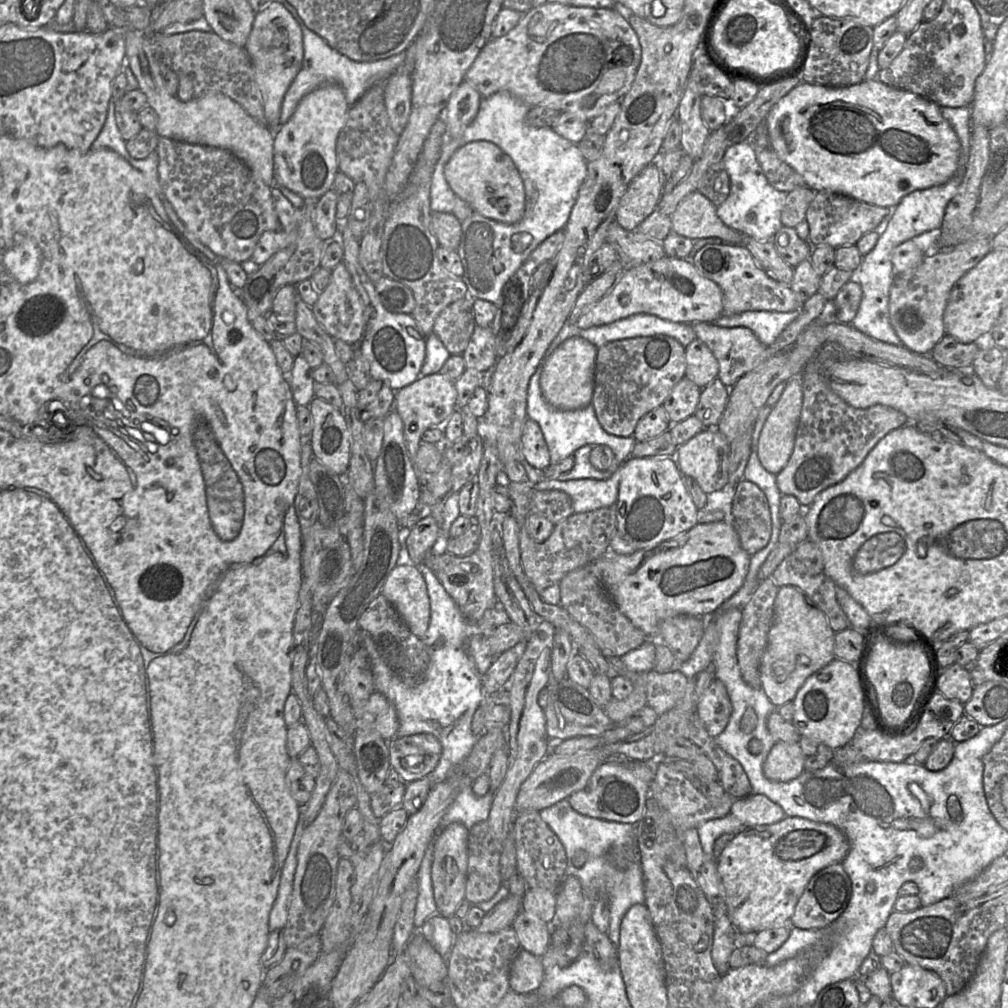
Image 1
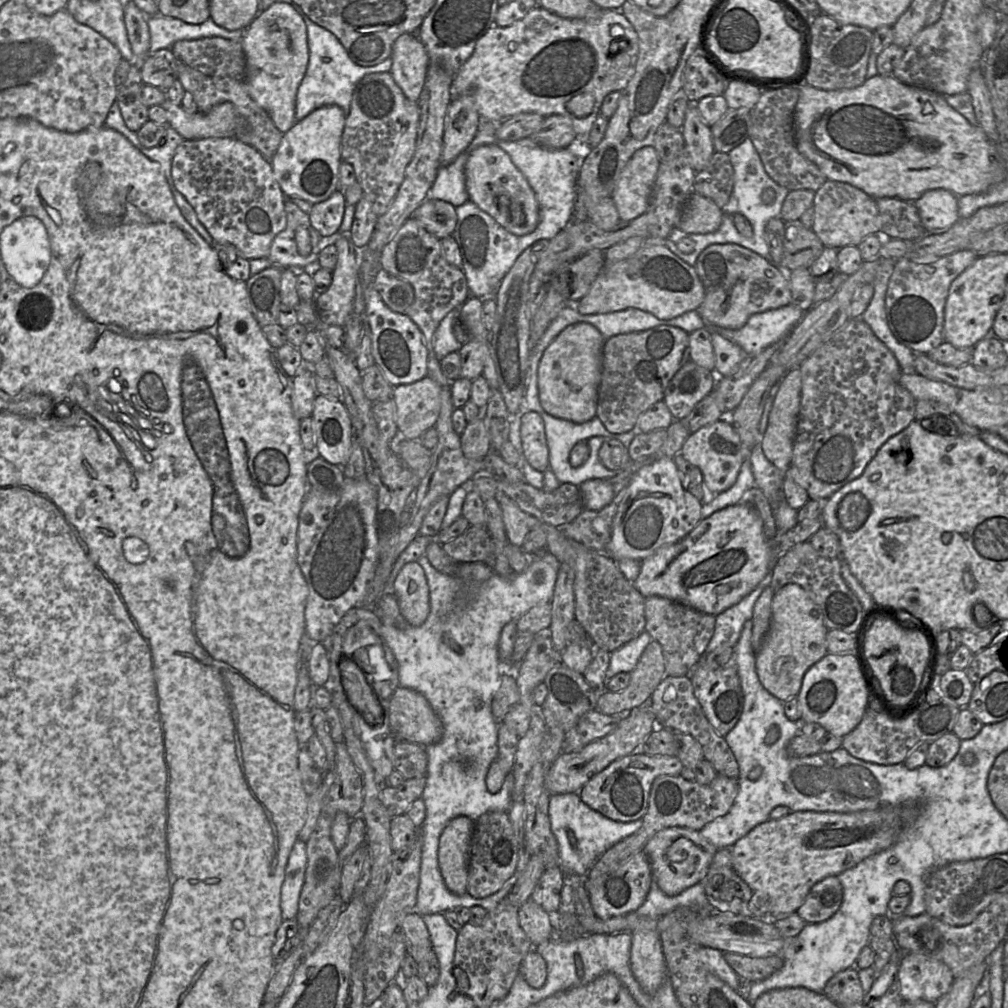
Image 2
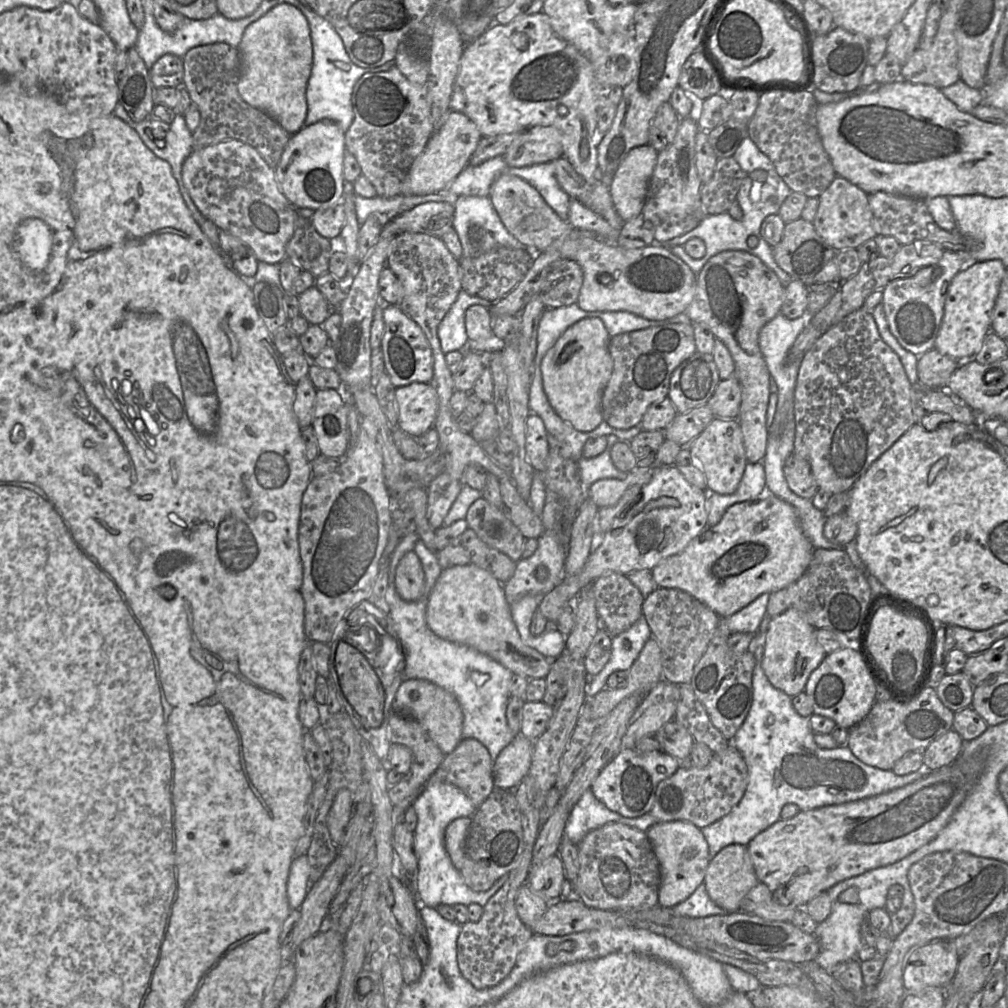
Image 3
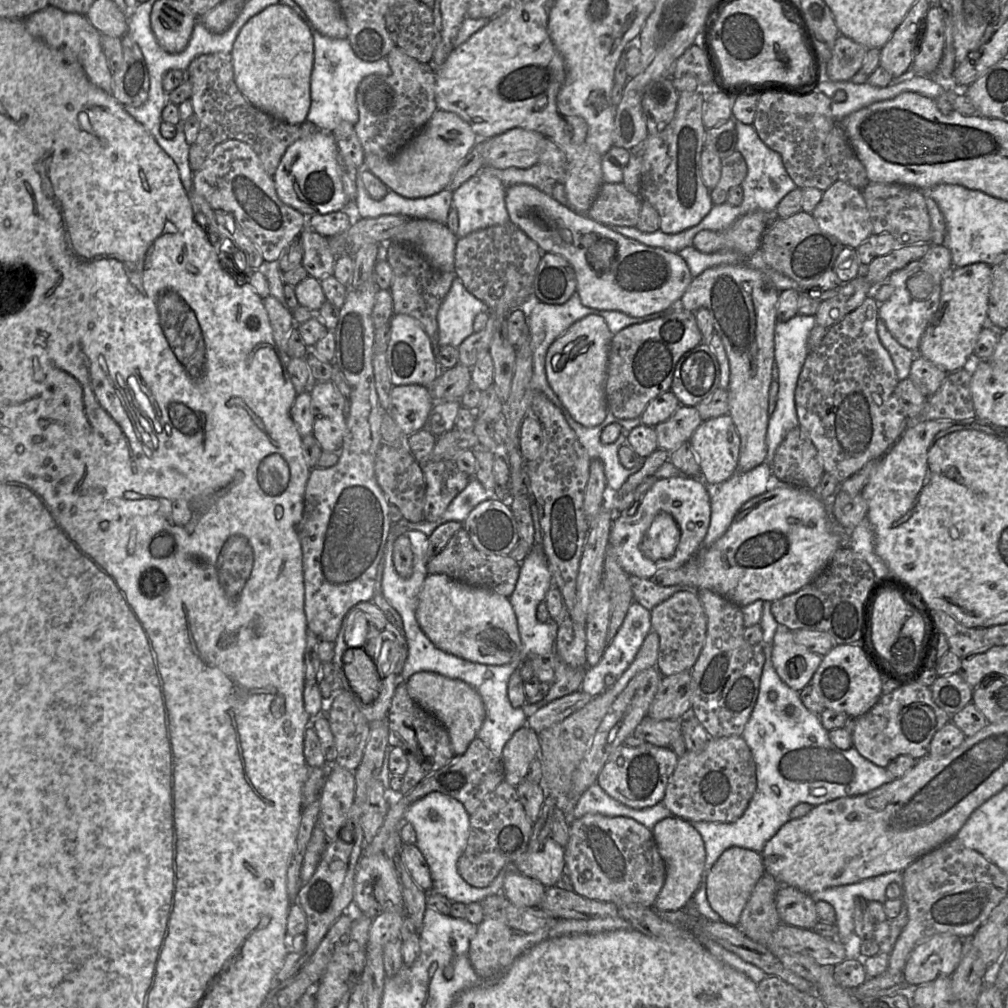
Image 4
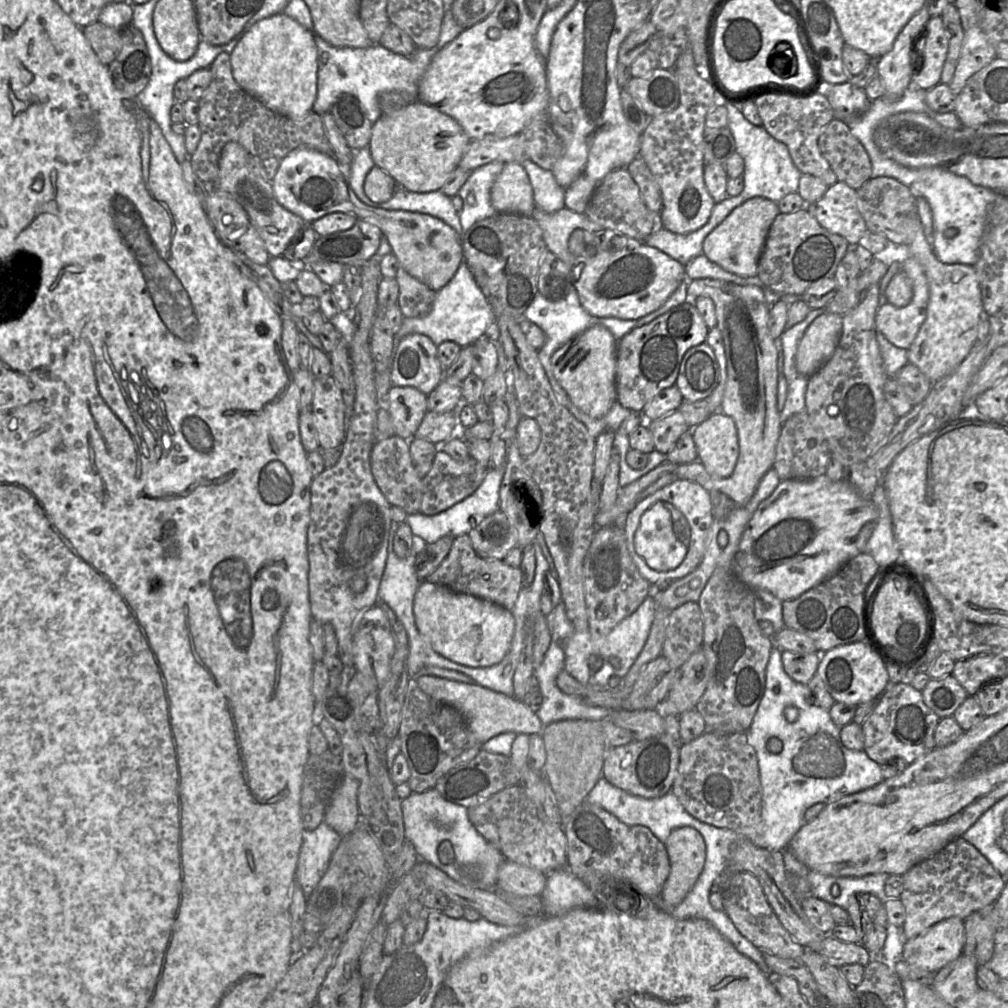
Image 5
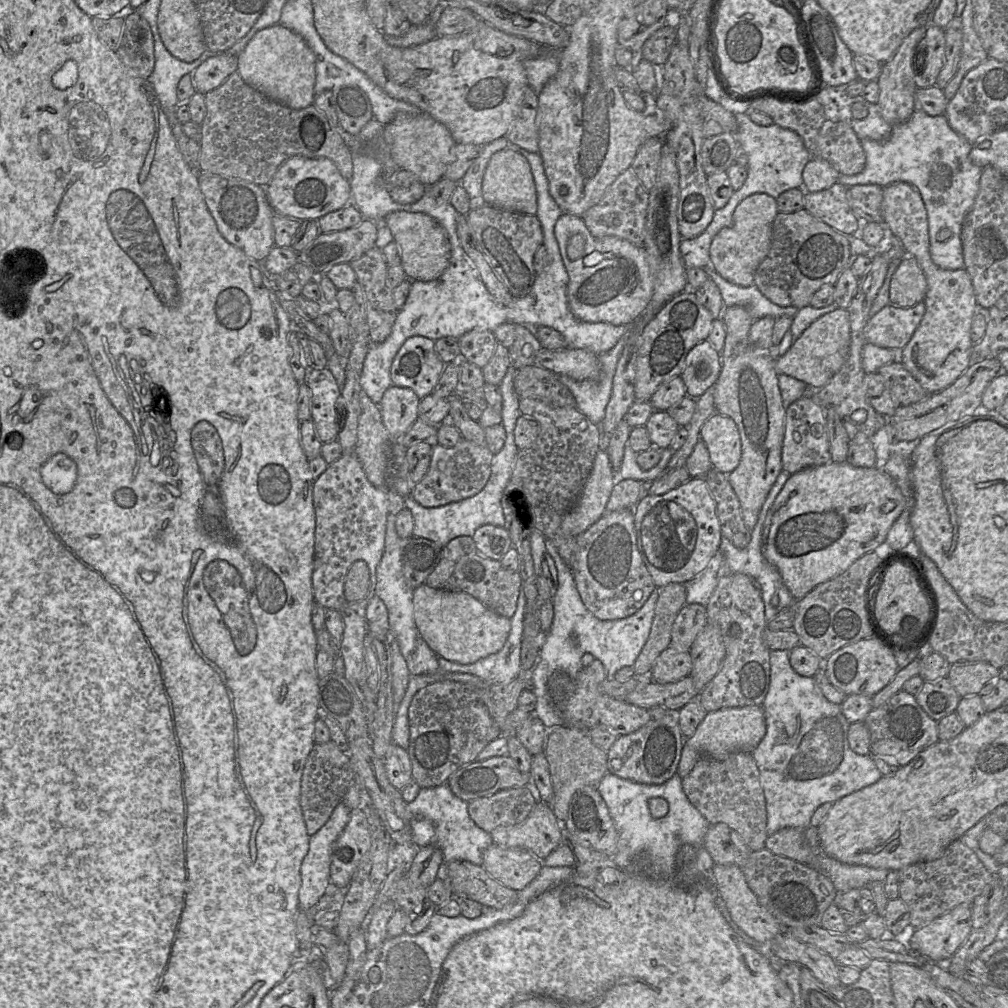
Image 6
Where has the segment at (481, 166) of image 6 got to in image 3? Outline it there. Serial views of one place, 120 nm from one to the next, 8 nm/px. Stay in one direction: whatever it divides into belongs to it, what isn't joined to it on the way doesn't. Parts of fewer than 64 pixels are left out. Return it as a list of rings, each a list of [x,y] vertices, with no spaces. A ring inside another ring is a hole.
[[[459,196],[454,202],[452,227],[462,247],[462,257],[476,257],[497,247],[531,250],[504,227],[488,196]]]

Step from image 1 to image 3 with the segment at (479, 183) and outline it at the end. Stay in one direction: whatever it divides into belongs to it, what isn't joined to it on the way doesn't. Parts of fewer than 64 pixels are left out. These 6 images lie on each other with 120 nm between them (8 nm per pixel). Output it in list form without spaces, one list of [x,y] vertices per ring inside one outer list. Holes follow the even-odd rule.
[[[500,175],[492,183],[488,197],[507,231],[533,252],[546,250],[561,235],[575,229],[553,211],[533,186],[520,177]]]

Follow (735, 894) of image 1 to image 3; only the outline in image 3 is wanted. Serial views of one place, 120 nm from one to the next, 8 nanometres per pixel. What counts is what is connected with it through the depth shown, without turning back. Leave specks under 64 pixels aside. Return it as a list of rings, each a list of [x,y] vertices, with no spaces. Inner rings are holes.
[[[973,755],[972,757],[959,758],[952,764],[942,767],[938,770],[928,773],[922,779],[908,784],[904,787],[894,789],[892,791],[879,794],[872,797],[863,798],[860,800],[847,802],[838,805],[823,806],[811,810],[800,811],[794,817],[789,819],[780,819],[773,825],[756,835],[747,845],[747,850],[750,855],[751,862],[758,881],[765,884],[771,892],[783,887],[790,897],[791,903],[788,907],[796,909],[804,909],[805,906],[821,892],[829,890],[837,883],[846,879],[861,875],[868,870],[893,864],[906,856],[910,855],[917,849],[931,842],[936,836],[946,827],[951,817],[958,807],[965,800],[971,789],[973,788],[978,776],[983,768],[982,755]]]

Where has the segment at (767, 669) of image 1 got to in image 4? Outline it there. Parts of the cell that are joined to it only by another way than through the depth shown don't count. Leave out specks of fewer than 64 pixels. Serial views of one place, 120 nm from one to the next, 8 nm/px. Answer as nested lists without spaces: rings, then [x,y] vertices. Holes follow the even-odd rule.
[[[783,625],[777,628],[772,642],[772,663],[781,680],[800,692],[810,684],[822,657],[794,641],[794,633]]]

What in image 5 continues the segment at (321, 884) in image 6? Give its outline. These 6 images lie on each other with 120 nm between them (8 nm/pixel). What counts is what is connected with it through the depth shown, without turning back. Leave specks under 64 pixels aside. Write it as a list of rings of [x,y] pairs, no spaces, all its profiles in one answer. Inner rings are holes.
[[[324,821],[317,828],[304,833],[295,881],[300,884],[306,897],[327,871],[330,859],[343,838]]]

